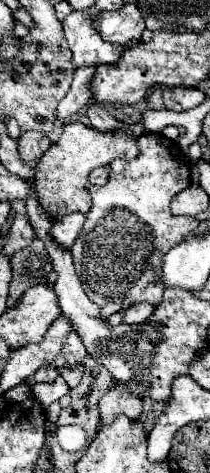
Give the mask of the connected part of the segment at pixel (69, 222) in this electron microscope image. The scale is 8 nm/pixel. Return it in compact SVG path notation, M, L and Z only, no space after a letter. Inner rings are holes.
M84 214L64 216L62 220L54 222L54 226L50 228L50 236L58 246L62 246L62 250L70 250L82 224L84 224Z

